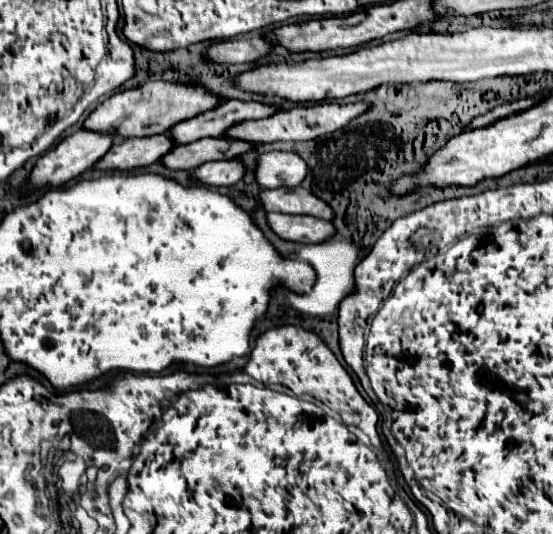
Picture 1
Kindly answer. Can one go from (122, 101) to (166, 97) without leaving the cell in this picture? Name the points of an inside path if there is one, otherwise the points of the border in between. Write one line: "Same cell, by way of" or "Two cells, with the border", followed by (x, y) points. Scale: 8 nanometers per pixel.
Same cell, by way of (154, 98)

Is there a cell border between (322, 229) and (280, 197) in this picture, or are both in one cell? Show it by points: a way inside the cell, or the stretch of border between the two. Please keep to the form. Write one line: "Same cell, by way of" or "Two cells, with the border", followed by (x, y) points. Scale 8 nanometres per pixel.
Two cells, with the border (268, 213), (276, 212), (292, 215), (314, 216), (315, 218), (320, 218), (321, 220), (330, 221)

